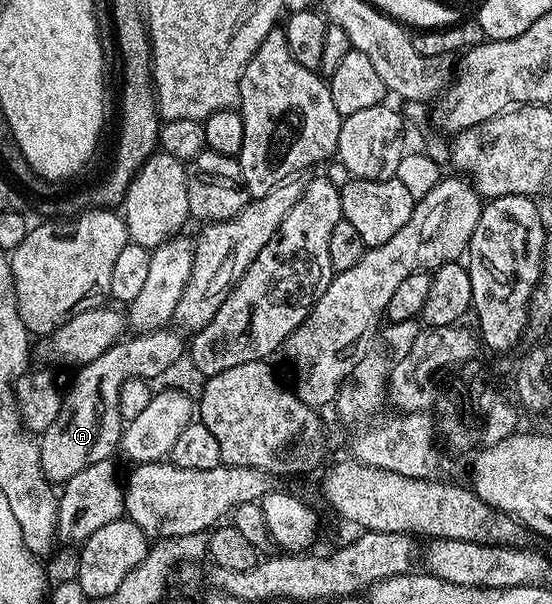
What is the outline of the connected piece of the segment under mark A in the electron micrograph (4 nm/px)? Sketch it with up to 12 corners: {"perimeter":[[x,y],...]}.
{"perimeter":[[178,330],[135,333],[74,372],[38,440],[52,484],[111,459],[119,387],[182,355]]}

